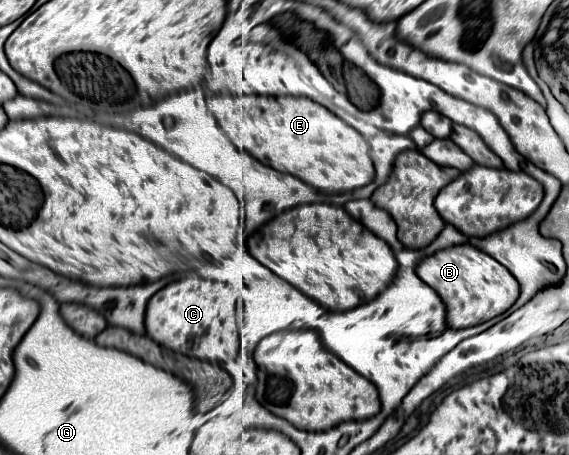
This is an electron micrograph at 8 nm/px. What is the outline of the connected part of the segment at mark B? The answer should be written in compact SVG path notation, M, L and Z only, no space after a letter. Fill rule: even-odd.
M470 244L444 248L424 258L416 272L442 298L446 306L446 322L456 330L470 328L504 314L520 296L516 278L492 256Z

